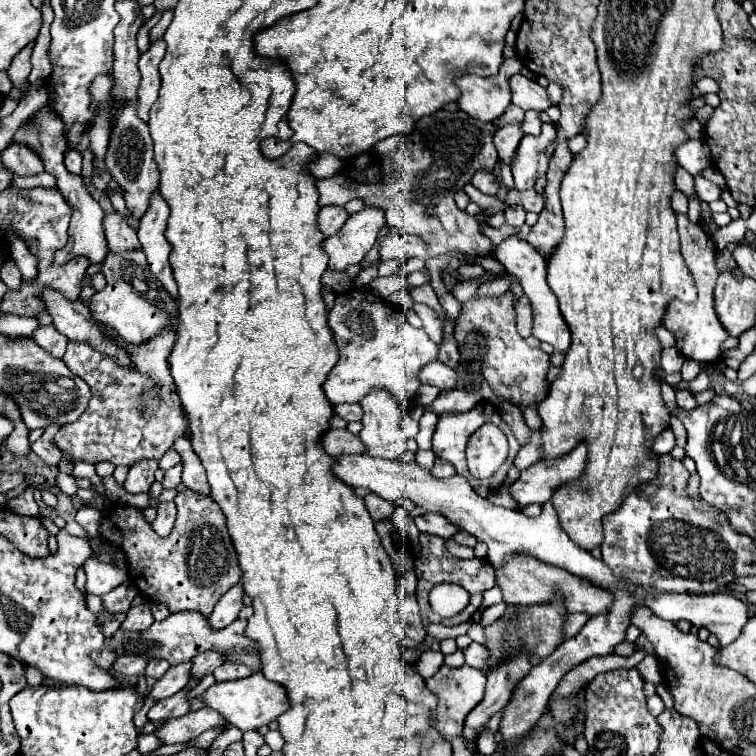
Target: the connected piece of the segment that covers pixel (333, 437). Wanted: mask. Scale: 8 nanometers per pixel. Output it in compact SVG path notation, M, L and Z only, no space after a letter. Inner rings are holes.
M330 429L330 431L326 431L324 437L322 437L322 445L324 445L326 453L330 453L332 457L364 453L366 451L366 447L360 441L360 437L352 435L346 429Z

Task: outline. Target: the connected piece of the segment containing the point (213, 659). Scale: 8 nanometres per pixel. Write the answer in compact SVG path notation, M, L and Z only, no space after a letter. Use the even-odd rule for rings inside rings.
M204 651L194 657L194 667L192 667L192 679L200 679L204 675L210 675L216 667L224 665L226 655L220 655L218 651Z

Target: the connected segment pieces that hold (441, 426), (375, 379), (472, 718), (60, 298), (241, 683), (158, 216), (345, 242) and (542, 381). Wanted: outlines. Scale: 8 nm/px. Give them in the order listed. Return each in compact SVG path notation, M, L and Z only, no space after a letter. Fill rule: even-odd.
M482 401L472 411L466 411L462 415L438 415L436 433L432 439L432 451L438 457L448 459L456 467L456 473L468 479L470 471L466 471L464 449L468 437L484 423L494 423L510 435L510 429L504 425L496 405L492 405L490 401Z
M354 289L336 295L328 323L340 351L340 359L324 383L328 401L332 405L358 403L372 389L380 388L388 389L404 411L410 411L420 385L416 375L438 355L438 345L424 333L424 329L412 327L404 317L404 311L368 289Z
M520 653L516 659L510 659L506 663L502 663L496 669L488 671L488 683L486 683L486 695L482 699L482 703L478 703L478 707L474 707L474 711L470 711L470 715L466 717L466 727L464 727L464 741L476 745L478 739L478 729L486 727L488 719L502 711L502 707L510 701L510 695L514 691L514 687L518 685L518 681L530 671L530 661L524 653Z
M46 287L40 293L40 299L44 301L48 315L52 317L54 327L70 341L86 341L100 353L116 357L122 365L130 363L128 353L120 351L120 347L116 347L110 339L106 339L102 327L94 321L86 303L66 301L64 295L60 295L60 291L54 291L50 287Z
M254 673L246 679L214 683L202 695L198 695L198 699L202 699L206 707L220 711L228 719L228 723L238 727L240 731L266 727L270 721L274 721L278 715L282 715L290 707L286 689L274 681L268 681L262 673Z
M154 193L150 209L140 219L142 223L138 225L138 239L140 239L142 251L146 253L150 271L166 287L166 291L170 291L170 297L176 297L178 287L176 287L176 281L174 281L174 275L168 263L168 255L172 247L164 237L164 229L168 223L168 211L170 211L168 203L164 203L160 193Z
M364 207L362 211L352 213L342 229L322 243L330 257L330 269L344 271L348 265L358 265L376 245L378 233L384 225L384 211L378 207Z
M508 291L502 297L474 297L462 305L460 315L456 319L454 337L458 347L464 345L464 339L470 331L482 331L488 341L486 361L482 367L482 375L488 381L490 389L510 401L516 407L530 407L540 405L548 393L548 369L550 369L550 355L542 349L530 347L516 331L516 317L514 317L514 295Z

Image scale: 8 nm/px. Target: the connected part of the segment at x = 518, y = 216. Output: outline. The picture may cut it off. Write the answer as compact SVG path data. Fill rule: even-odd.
M510 207L506 209L506 223L508 225L514 225L514 227L522 227L524 225L524 215L526 211L522 211L522 207Z

